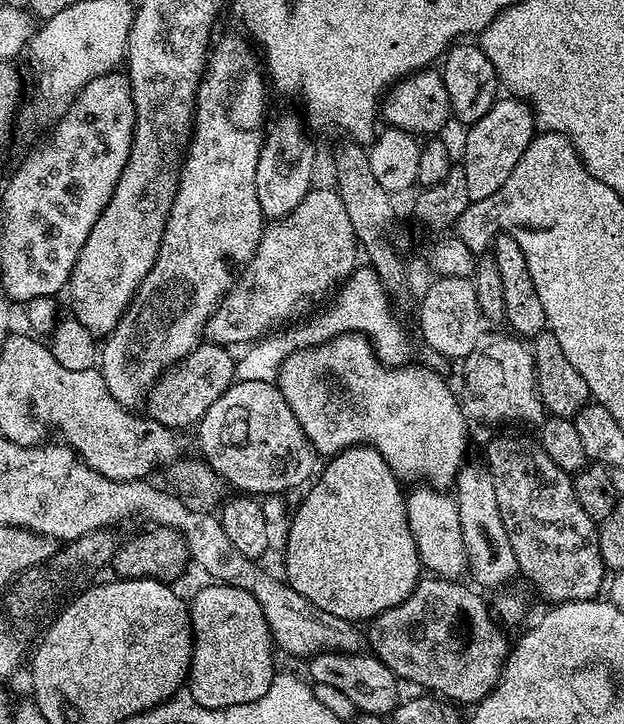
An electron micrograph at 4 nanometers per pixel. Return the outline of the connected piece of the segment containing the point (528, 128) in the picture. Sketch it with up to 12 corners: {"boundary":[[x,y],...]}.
{"boundary":[[497,98],[467,129],[466,186],[487,201],[537,135],[527,100]]}

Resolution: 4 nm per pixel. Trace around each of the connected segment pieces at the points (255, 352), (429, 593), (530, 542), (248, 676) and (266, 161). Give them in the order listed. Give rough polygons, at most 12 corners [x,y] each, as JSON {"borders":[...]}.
{"borders":[[[357,267],[321,316],[253,343],[237,381],[274,382],[294,352],[341,332],[398,351],[389,289]],[[421,579],[367,625],[401,681],[479,704],[510,640],[455,580]],[[539,439],[487,467],[525,576],[553,605],[606,584],[600,529]],[[245,588],[190,600],[186,688],[207,708],[258,702],[278,671]],[[305,121],[267,129],[254,174],[272,222],[314,187],[316,152]]]}

